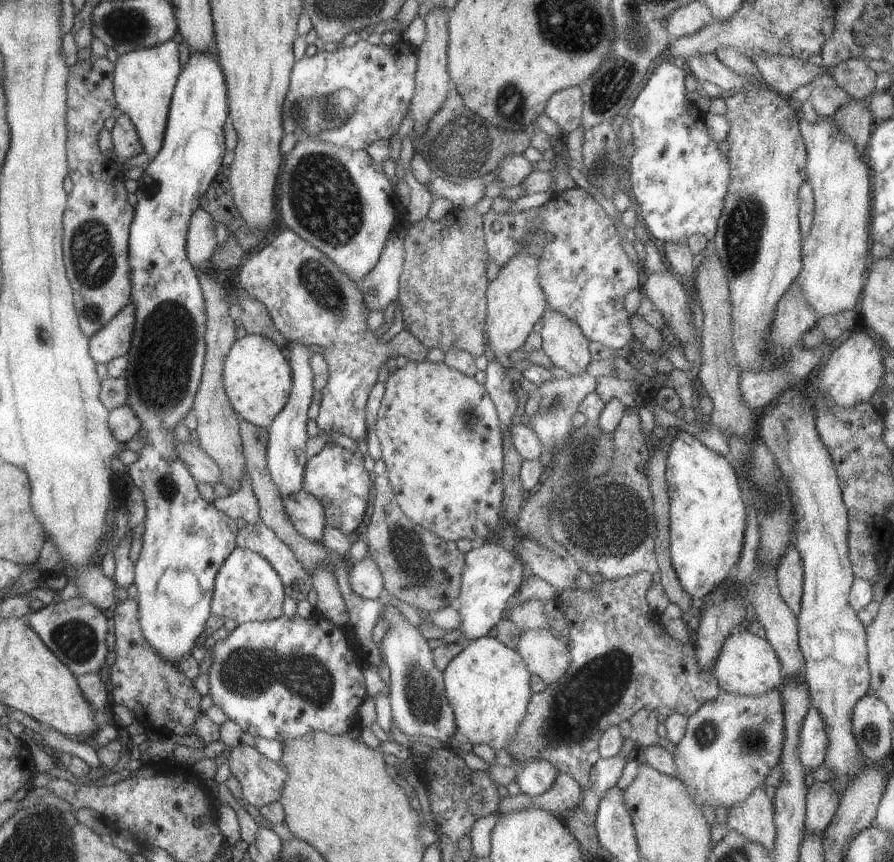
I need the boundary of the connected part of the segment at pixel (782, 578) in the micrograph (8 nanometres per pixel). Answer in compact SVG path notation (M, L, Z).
M787 543L782 555L778 558L776 579L780 598L796 616L800 609L803 569L798 550L793 543Z

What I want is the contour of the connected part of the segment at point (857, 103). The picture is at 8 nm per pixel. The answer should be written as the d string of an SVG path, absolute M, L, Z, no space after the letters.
M850 98L832 114L834 121L846 135L849 135L856 149L864 154L869 137L877 124L868 109L866 98Z

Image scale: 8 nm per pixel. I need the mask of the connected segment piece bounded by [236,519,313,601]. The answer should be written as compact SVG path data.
M261 522L247 524L238 530L236 546L260 554L279 576L284 594L295 601L305 601L312 588L312 578L303 570L289 547Z

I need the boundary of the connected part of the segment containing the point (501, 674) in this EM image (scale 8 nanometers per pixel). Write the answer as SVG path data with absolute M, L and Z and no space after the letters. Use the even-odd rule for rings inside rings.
M485 635L466 642L463 650L442 670L444 693L453 711L458 738L471 745L487 744L493 750L505 749L512 742L512 737L516 735L526 715L526 706L532 693L530 678L531 674L521 655L497 640L497 637Z

